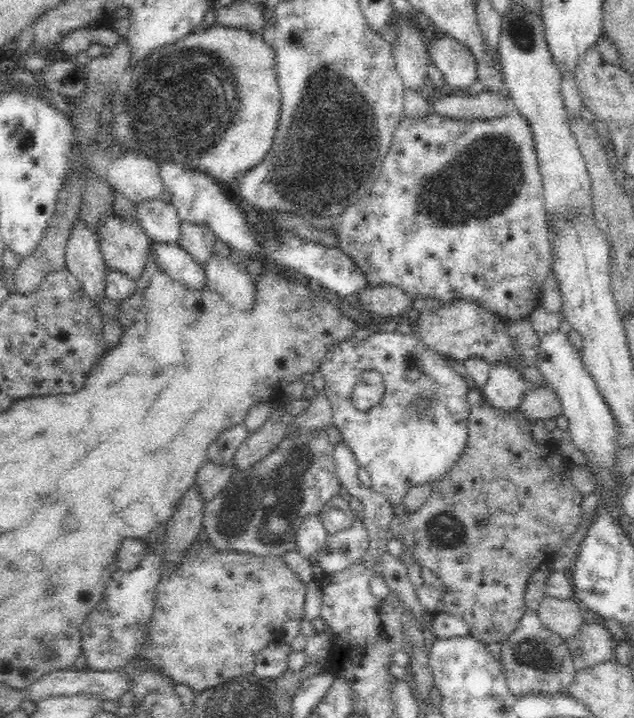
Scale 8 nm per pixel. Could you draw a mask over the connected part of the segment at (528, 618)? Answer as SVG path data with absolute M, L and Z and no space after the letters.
M526 612L516 622L514 632L506 636L504 640L490 646L494 654L498 654L498 660L502 662L502 668L506 672L506 682L512 692L560 692L566 694L566 686L574 680L574 658L570 654L566 638L562 638L556 632L556 626L550 626L544 622L540 612Z

